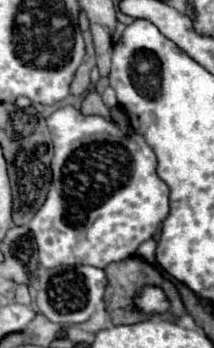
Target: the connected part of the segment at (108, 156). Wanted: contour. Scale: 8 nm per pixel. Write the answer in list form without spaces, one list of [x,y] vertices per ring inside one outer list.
[[[74,106],[58,108],[46,118],[46,122],[54,142],[52,186],[46,202],[30,222],[42,266],[54,268],[60,264],[86,264],[104,268],[112,262],[132,258],[142,242],[156,236],[168,214],[168,186],[156,174],[156,156],[152,148],[140,134],[124,134],[104,116],[84,116]]]

